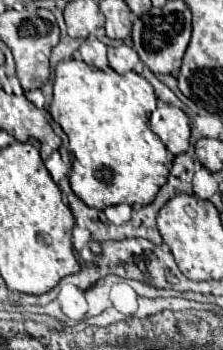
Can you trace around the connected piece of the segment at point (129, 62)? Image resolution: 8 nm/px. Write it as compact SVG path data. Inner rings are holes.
M120 45L120 47L110 47L108 49L108 63L116 73L132 71L138 61L140 61L138 53L128 45Z

